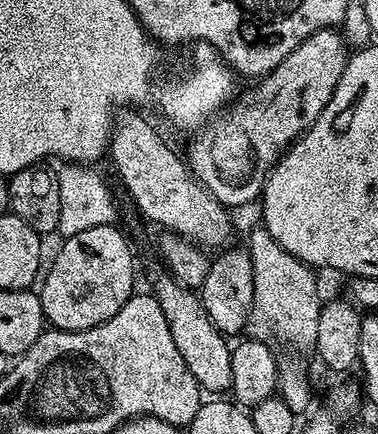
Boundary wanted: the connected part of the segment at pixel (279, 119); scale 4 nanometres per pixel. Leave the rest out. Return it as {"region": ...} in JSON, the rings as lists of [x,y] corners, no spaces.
{"region":[[[331,28],[318,30],[293,52],[286,54],[280,65],[257,83],[260,85],[253,92],[248,92],[241,98],[240,104],[233,103],[227,110],[221,111],[211,121],[213,124],[208,129],[205,127],[199,133],[201,136],[189,146],[186,160],[192,175],[222,205],[235,210],[234,208],[240,208],[251,200],[252,203],[259,201],[264,190],[264,181],[273,166],[280,161],[280,157],[292,143],[304,135],[304,131],[318,118],[318,114],[322,114],[326,102],[330,102],[344,68],[348,65],[350,52],[349,49],[344,49],[344,43],[345,37],[339,31]]]}

